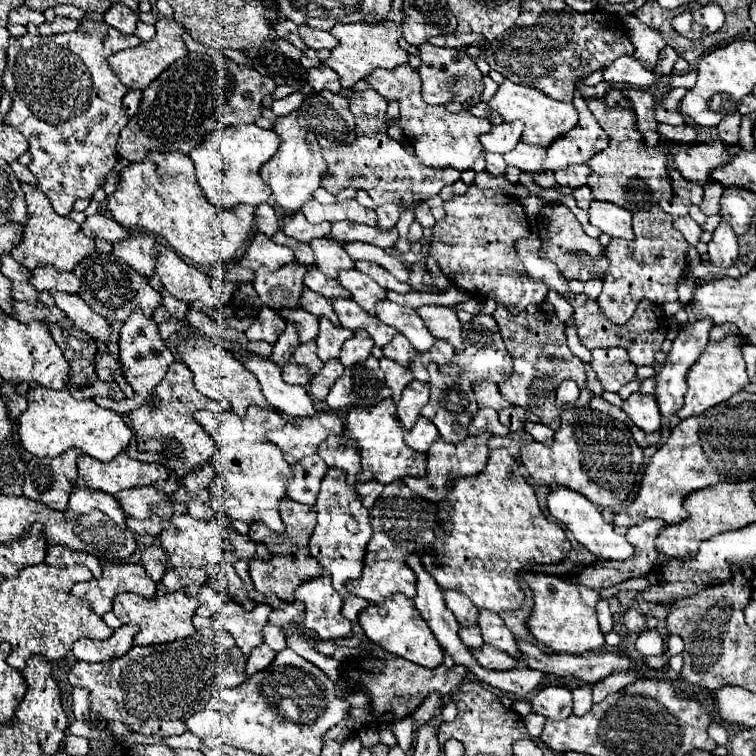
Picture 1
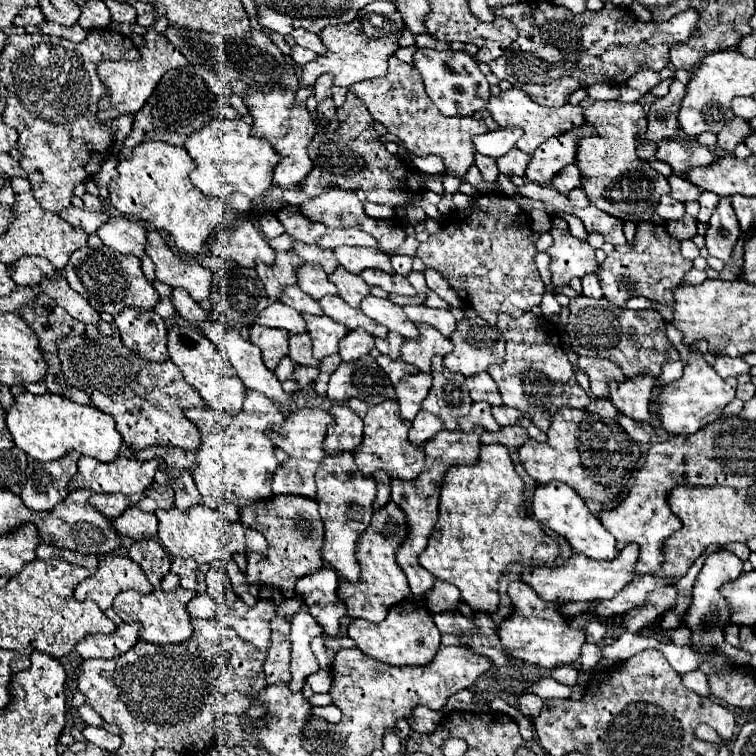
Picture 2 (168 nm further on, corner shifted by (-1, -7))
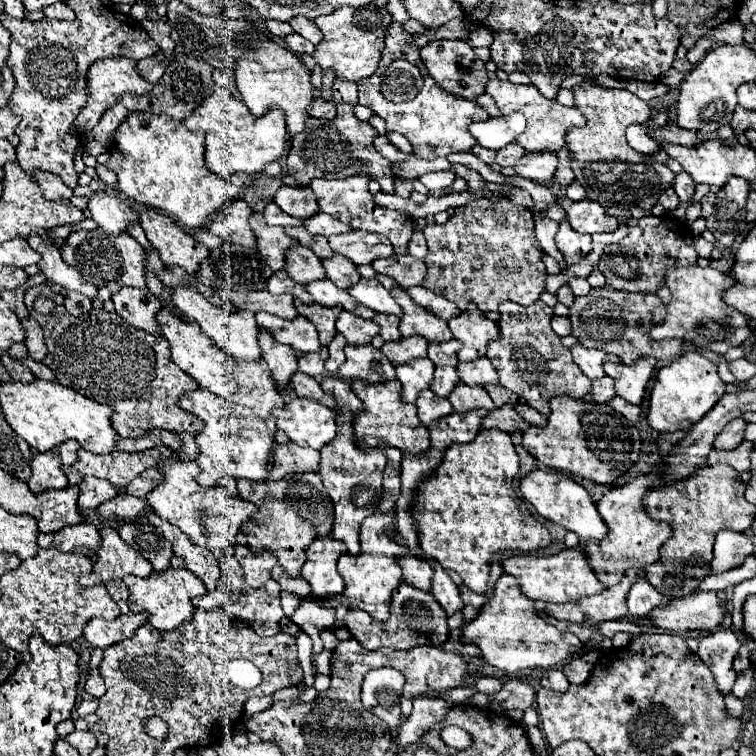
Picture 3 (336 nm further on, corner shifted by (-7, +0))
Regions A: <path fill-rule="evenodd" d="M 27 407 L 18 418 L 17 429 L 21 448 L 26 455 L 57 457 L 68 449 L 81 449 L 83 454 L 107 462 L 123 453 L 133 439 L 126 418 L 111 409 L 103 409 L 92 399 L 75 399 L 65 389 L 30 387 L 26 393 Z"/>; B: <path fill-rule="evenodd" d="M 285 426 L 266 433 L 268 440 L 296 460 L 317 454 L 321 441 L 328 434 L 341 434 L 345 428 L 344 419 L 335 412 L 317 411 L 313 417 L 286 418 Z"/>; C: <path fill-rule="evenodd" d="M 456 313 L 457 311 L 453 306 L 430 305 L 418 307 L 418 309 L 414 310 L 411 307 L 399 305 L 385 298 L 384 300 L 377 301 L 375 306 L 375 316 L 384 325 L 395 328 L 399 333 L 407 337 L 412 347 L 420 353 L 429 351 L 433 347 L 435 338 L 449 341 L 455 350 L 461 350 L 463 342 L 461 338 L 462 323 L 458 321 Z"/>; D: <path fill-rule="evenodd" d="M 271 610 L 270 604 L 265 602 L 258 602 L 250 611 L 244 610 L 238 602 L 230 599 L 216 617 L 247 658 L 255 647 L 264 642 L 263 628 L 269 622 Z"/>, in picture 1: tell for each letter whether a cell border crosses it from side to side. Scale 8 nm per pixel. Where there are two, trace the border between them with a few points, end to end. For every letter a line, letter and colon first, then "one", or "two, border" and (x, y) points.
A: one
B: one
C: two, border (415, 310), (423, 324), (435, 337)
D: one

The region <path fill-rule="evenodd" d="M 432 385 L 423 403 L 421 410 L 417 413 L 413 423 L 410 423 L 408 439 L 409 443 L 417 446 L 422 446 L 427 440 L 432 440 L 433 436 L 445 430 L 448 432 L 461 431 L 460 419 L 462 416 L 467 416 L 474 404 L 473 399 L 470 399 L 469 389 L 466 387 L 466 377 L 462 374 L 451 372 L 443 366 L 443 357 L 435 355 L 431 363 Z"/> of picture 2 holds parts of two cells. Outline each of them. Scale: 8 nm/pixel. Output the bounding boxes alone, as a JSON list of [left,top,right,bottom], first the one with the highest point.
[[421,355,474,432],[409,410,443,446]]

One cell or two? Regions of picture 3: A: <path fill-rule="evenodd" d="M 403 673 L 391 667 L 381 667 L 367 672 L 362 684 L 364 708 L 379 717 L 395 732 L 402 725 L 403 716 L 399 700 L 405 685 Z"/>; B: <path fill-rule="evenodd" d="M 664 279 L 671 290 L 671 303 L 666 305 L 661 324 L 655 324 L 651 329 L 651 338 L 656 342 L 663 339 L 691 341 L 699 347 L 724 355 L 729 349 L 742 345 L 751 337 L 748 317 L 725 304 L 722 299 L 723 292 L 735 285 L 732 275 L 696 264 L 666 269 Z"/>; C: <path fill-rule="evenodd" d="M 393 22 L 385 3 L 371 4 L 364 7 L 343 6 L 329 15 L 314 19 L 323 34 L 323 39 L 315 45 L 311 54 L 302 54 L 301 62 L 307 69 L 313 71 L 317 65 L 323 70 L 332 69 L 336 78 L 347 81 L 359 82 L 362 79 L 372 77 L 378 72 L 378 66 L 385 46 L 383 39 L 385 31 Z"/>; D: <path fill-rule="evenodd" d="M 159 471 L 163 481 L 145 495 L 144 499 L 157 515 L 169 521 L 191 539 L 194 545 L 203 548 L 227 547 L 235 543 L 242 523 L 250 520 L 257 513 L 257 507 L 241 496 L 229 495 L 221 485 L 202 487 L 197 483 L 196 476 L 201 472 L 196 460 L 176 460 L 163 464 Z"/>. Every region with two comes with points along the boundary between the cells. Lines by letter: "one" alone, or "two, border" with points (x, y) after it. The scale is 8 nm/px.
A: one
B: one
C: one
D: one

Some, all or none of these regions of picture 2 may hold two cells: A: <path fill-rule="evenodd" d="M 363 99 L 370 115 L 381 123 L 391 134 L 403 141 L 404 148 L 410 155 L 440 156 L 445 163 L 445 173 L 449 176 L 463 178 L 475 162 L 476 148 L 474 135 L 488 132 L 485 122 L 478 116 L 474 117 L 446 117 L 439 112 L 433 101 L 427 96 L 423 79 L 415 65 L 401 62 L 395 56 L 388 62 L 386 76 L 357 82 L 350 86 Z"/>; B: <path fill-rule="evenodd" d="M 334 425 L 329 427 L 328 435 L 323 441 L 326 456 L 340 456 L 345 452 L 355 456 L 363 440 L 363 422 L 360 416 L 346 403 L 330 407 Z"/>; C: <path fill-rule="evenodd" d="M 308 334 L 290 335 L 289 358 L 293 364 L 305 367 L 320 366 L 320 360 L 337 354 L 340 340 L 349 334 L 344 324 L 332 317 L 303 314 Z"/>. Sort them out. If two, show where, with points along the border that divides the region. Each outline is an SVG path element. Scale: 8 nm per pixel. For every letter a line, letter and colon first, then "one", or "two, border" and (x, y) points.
A: one
B: one
C: two, border (308, 334), (311, 341), (311, 353), (319, 361)

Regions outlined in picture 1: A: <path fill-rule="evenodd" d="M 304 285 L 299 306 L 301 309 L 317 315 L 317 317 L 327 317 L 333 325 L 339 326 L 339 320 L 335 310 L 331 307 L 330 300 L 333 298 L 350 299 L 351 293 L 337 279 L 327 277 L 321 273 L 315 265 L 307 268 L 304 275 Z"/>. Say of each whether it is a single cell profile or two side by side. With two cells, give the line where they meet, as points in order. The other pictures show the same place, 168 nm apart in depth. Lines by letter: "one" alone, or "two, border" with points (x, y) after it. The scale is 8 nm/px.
A: two, border (305, 288), (314, 290), (329, 300)

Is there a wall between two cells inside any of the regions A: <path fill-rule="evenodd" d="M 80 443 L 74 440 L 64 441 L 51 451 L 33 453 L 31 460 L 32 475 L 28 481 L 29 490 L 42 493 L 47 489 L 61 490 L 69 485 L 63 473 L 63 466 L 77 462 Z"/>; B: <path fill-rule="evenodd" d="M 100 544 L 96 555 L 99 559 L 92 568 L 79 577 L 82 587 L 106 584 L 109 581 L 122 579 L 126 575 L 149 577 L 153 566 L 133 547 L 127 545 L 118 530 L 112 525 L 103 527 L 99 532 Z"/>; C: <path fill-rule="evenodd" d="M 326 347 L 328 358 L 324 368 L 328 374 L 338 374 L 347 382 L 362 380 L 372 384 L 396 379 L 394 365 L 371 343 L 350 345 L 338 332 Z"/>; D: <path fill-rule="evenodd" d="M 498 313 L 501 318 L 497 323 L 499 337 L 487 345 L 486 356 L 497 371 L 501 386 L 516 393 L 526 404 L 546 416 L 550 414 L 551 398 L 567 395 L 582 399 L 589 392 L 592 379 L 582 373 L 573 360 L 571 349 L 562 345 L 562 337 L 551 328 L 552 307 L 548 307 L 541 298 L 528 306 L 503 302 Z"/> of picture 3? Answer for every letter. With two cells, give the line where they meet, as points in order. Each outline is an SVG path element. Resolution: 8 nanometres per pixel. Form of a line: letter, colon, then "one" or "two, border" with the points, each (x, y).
A: one
B: one
C: two, border (346, 343), (343, 348), (344, 360), (338, 367), (338, 373)
D: one

